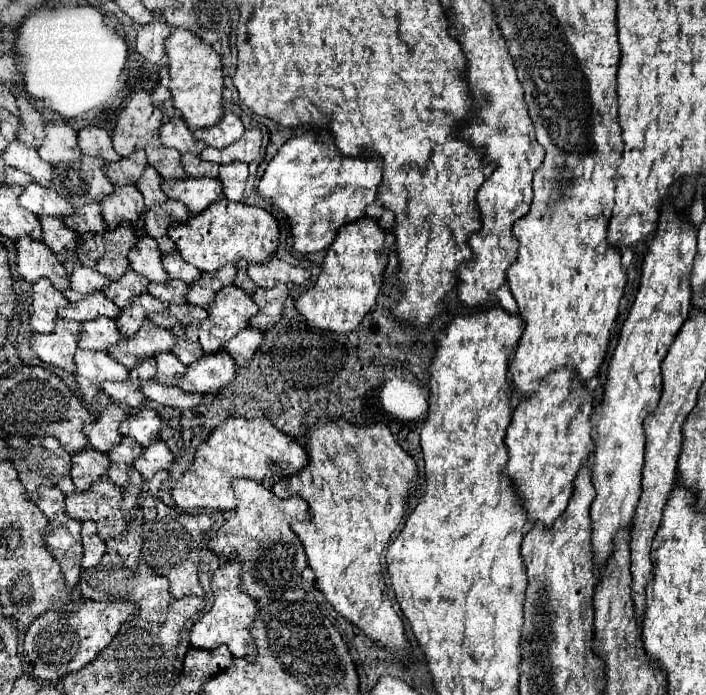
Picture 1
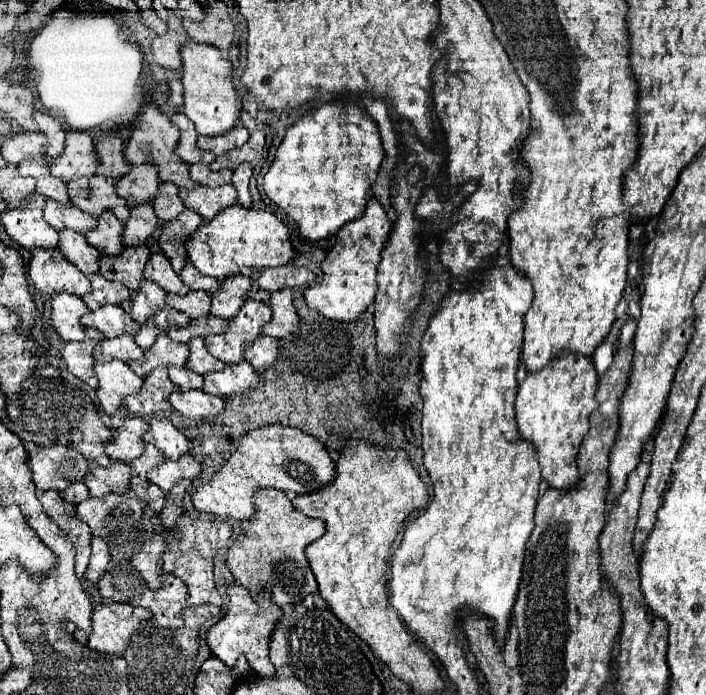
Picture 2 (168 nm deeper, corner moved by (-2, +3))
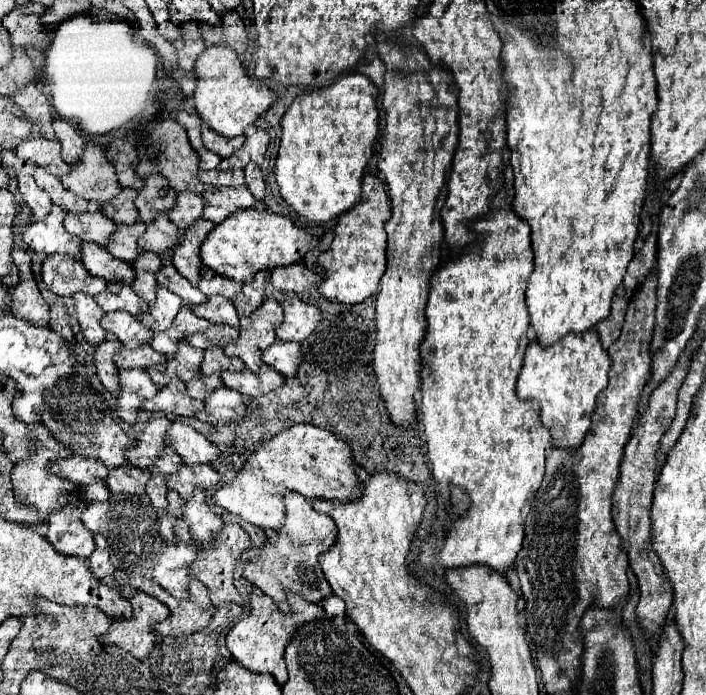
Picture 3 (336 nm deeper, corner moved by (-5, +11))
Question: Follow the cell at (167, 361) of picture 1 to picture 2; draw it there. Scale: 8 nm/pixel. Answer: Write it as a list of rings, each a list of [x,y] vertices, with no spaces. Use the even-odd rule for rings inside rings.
[[[169,367],[169,379],[181,389],[181,391],[191,391],[191,389],[201,389],[203,387],[203,377],[199,373],[193,373],[189,369],[177,369]]]

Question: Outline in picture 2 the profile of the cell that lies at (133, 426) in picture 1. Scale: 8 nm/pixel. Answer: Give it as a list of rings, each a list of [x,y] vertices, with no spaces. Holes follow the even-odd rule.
[[[167,417],[151,419],[147,441],[159,447],[169,459],[179,459],[191,453],[191,441],[179,429],[175,429]]]

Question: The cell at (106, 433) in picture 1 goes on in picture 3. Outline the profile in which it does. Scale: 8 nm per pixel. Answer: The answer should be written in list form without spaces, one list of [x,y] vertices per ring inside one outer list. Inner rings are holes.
[[[166,417],[150,419],[138,437],[138,443],[126,449],[128,463],[140,469],[148,469],[156,461],[158,453],[164,449],[164,435],[168,427],[170,427],[170,419]]]

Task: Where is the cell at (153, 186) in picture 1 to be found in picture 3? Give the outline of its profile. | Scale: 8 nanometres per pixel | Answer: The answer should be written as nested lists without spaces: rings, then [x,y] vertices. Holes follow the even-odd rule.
[[[182,191],[176,195],[176,205],[168,211],[168,219],[178,225],[178,229],[186,229],[190,221],[202,217],[202,197],[192,191]]]

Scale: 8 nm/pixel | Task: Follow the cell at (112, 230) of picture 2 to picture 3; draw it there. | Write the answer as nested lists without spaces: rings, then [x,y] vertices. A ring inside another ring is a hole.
[[[138,221],[134,225],[116,225],[114,235],[110,237],[110,241],[106,243],[106,249],[116,257],[122,259],[126,263],[134,261],[134,257],[138,255],[138,245],[136,239],[138,235],[144,231],[144,223]]]

